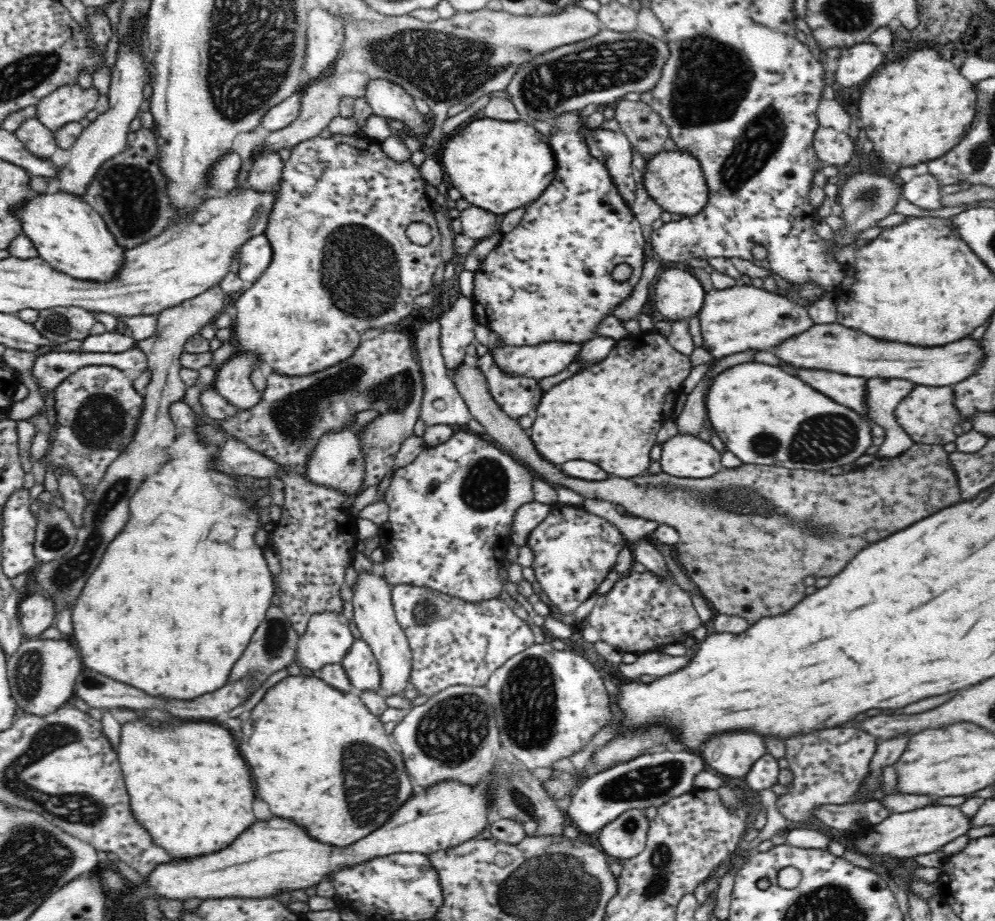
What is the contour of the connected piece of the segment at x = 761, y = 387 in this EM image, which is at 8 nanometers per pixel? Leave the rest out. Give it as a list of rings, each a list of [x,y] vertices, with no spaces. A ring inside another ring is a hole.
[[[748,362],[724,370],[722,374],[718,374],[718,378],[712,380],[705,394],[705,405],[713,430],[717,432],[726,448],[744,464],[833,472],[856,462],[873,445],[871,423],[866,418],[862,418],[854,410],[846,410],[846,406],[840,406],[824,394],[812,390],[796,376],[786,374],[778,366]]]

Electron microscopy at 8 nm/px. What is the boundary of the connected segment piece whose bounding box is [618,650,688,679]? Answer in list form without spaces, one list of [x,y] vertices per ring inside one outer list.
[[[659,651],[639,654],[636,662],[631,664],[618,664],[618,672],[626,678],[634,679],[642,674],[650,676],[666,676],[672,674],[676,668],[682,668],[688,664],[688,656],[671,656]]]

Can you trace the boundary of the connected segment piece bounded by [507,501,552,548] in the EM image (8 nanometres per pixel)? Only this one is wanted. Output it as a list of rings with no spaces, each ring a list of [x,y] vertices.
[[[528,502],[522,505],[514,515],[513,525],[507,531],[510,534],[512,544],[519,548],[527,544],[527,538],[532,530],[539,526],[548,514],[550,514],[551,504],[542,504],[541,502]]]

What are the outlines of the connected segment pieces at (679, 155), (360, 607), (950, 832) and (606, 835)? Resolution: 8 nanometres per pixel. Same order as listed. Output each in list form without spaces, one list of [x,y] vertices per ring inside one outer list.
[[[679,149],[662,150],[653,155],[653,158],[647,162],[643,181],[646,192],[666,212],[685,214],[691,217],[698,214],[708,202],[709,188],[697,157]]]
[[[380,571],[374,574],[360,572],[358,582],[352,587],[354,592],[351,604],[353,605],[353,619],[356,628],[361,633],[361,638],[373,651],[378,661],[380,671],[380,690],[385,698],[396,696],[410,687],[409,676],[412,670],[410,643],[407,636],[395,617],[392,607],[392,585],[381,575]]]
[[[928,805],[910,812],[891,813],[881,823],[874,825],[863,837],[856,837],[855,847],[862,854],[876,854],[896,858],[912,858],[936,852],[944,844],[972,830],[972,817],[960,811],[960,807]]]
[[[626,810],[614,822],[601,828],[598,840],[602,851],[622,863],[638,856],[646,848],[649,822],[644,810]]]

